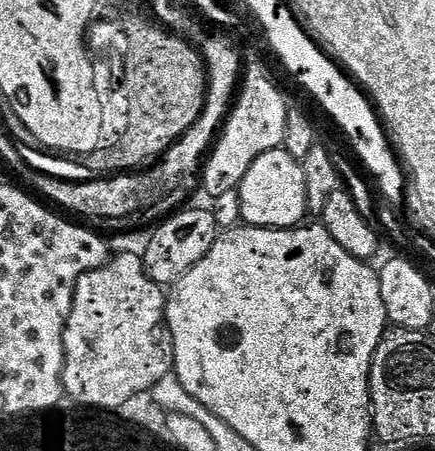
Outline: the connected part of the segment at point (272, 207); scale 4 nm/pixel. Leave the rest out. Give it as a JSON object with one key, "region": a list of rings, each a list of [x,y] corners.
{"region":[[[284,149],[256,157],[248,173],[244,173],[237,192],[243,224],[252,227],[296,227],[305,220],[302,218],[308,208],[306,174],[302,172],[302,163]]]}

